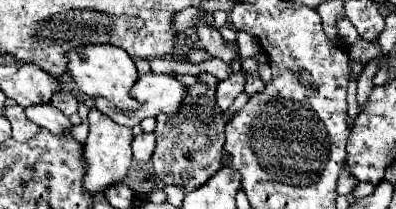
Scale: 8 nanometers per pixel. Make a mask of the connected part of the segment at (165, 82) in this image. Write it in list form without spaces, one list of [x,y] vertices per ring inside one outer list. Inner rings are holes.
[[[151,72],[139,76],[139,80],[133,86],[133,94],[135,98],[139,98],[139,102],[143,102],[143,106],[135,110],[135,114],[123,114],[121,110],[113,110],[111,102],[107,102],[105,98],[95,98],[95,108],[99,108],[113,122],[133,128],[147,116],[157,116],[159,112],[175,114],[183,106],[183,100],[187,98],[187,86],[181,84],[171,74]]]

